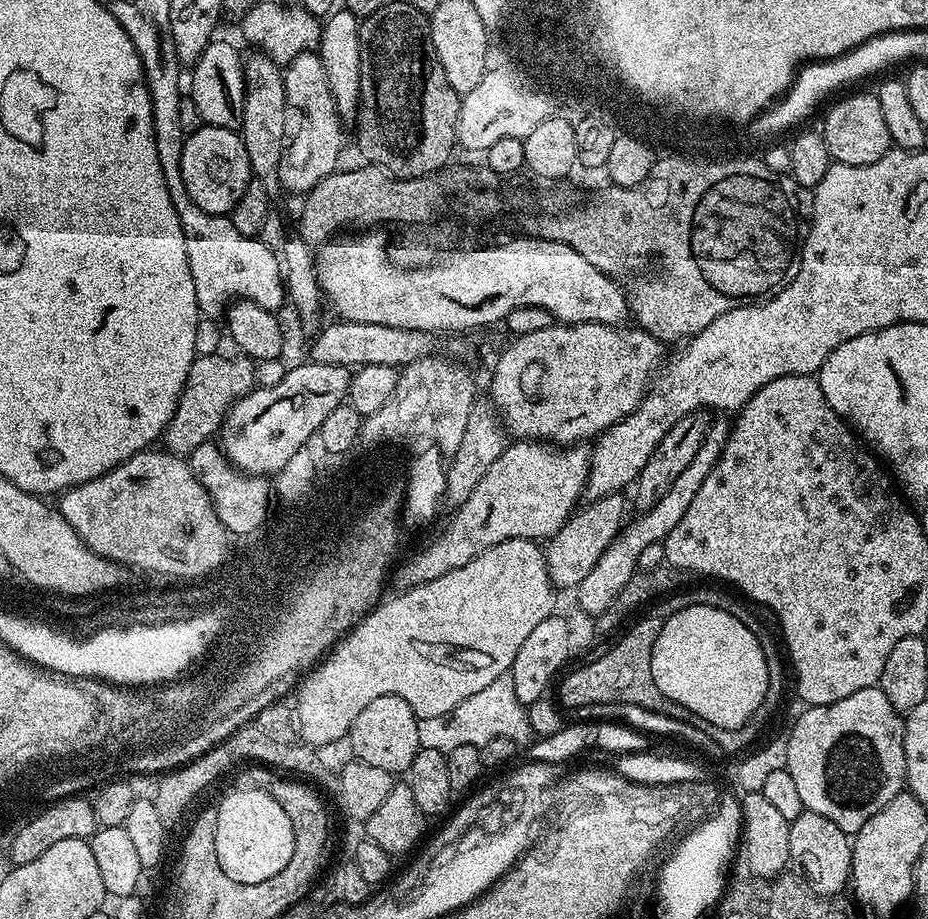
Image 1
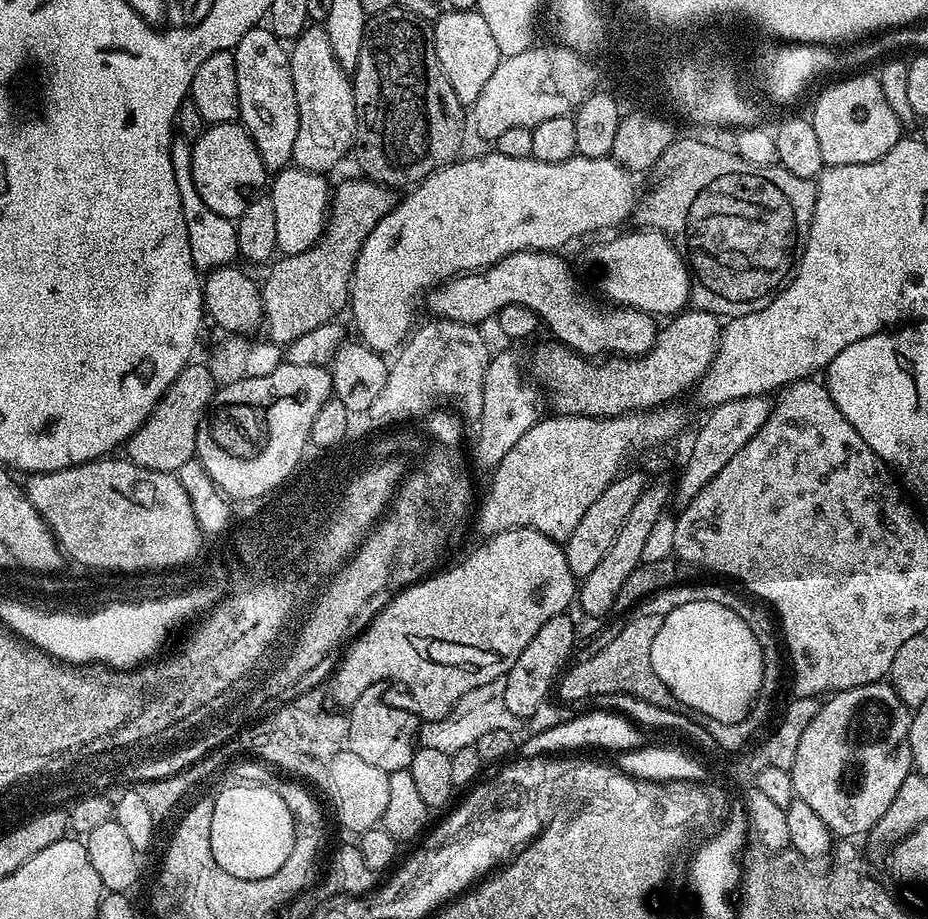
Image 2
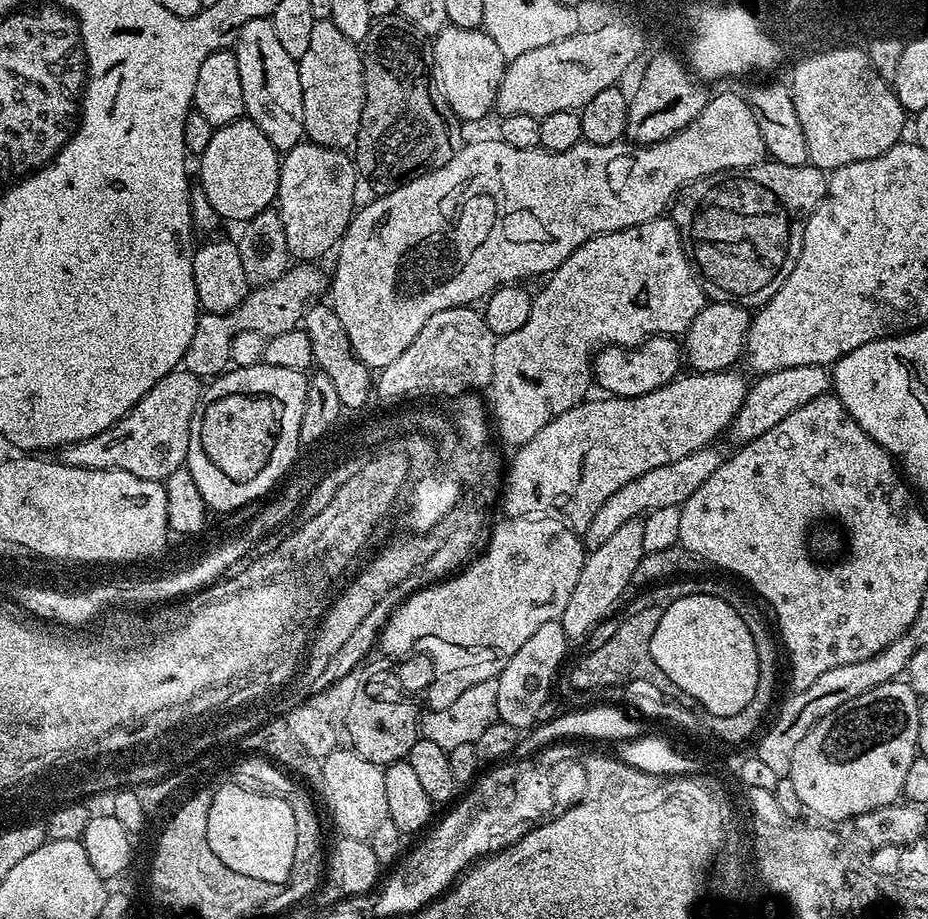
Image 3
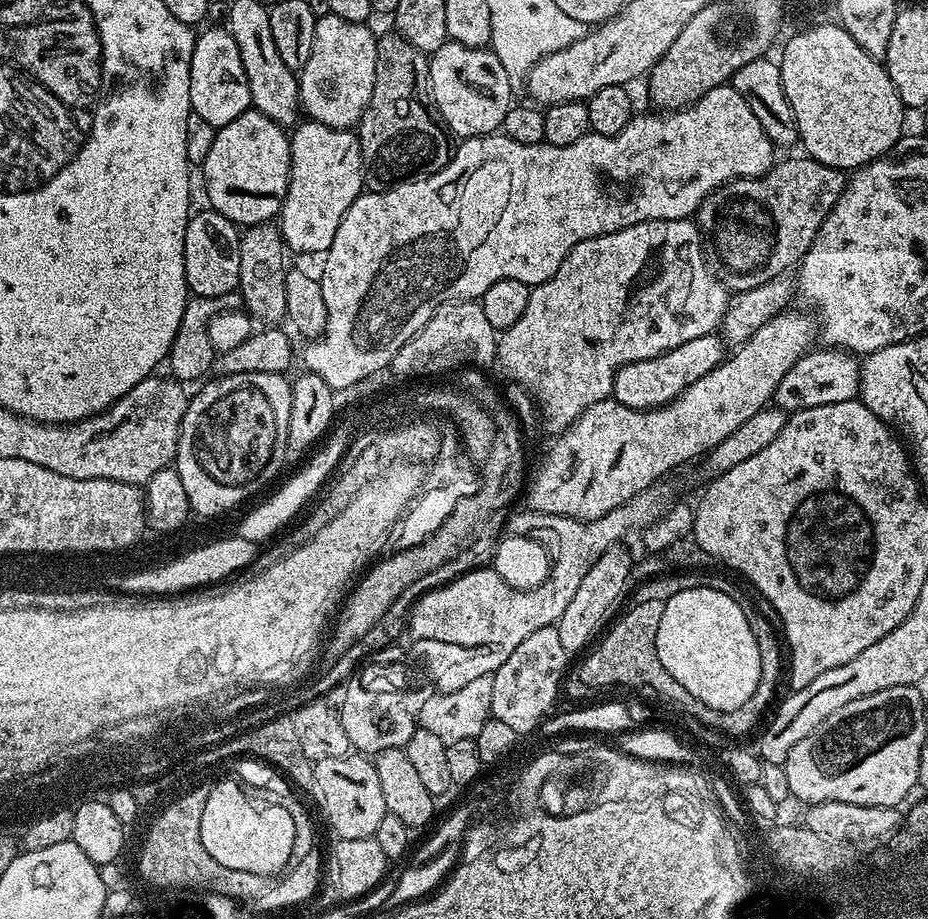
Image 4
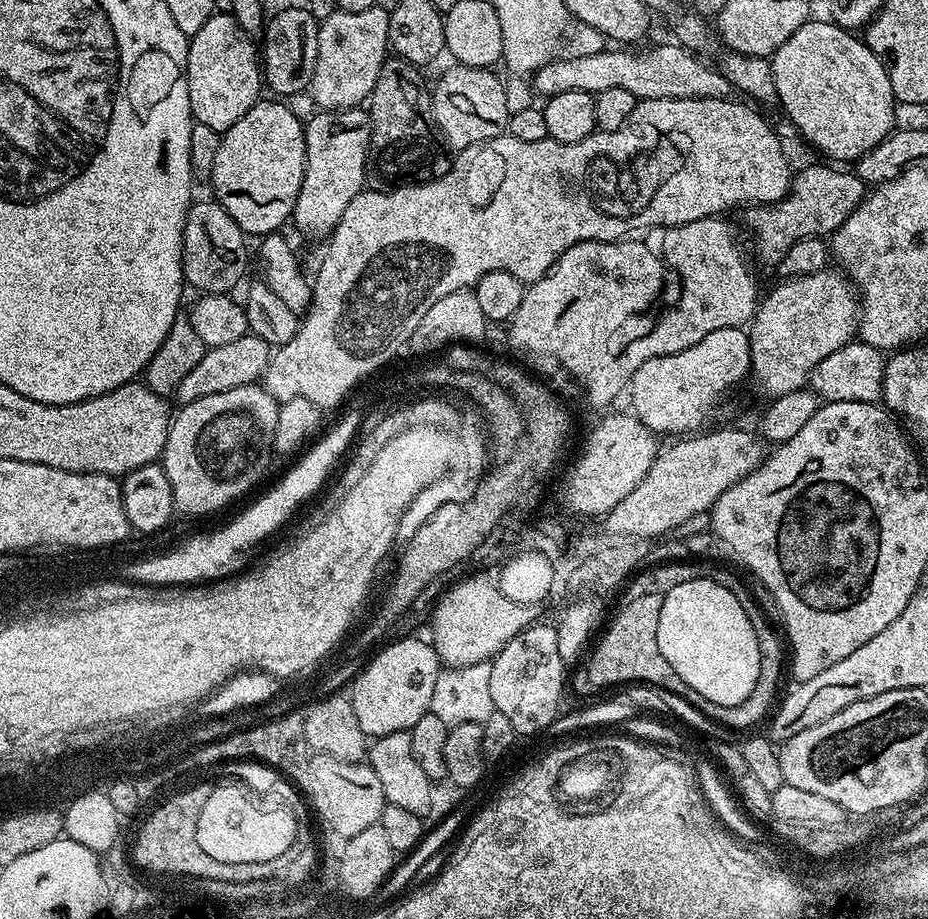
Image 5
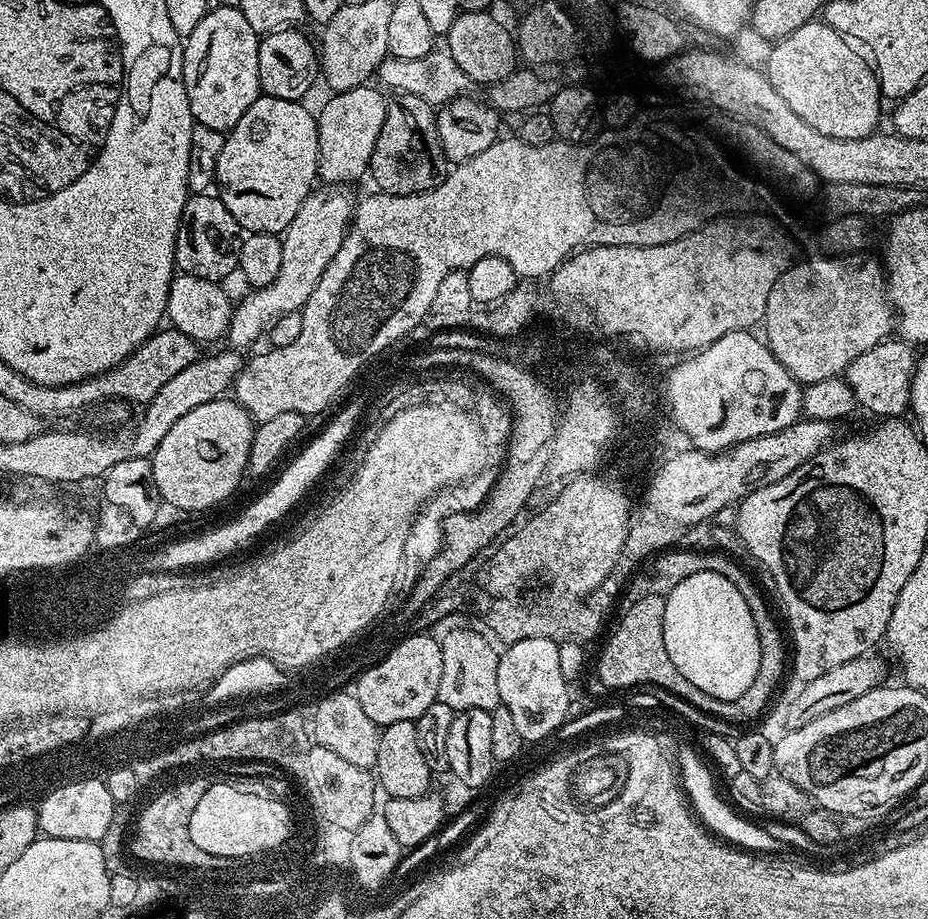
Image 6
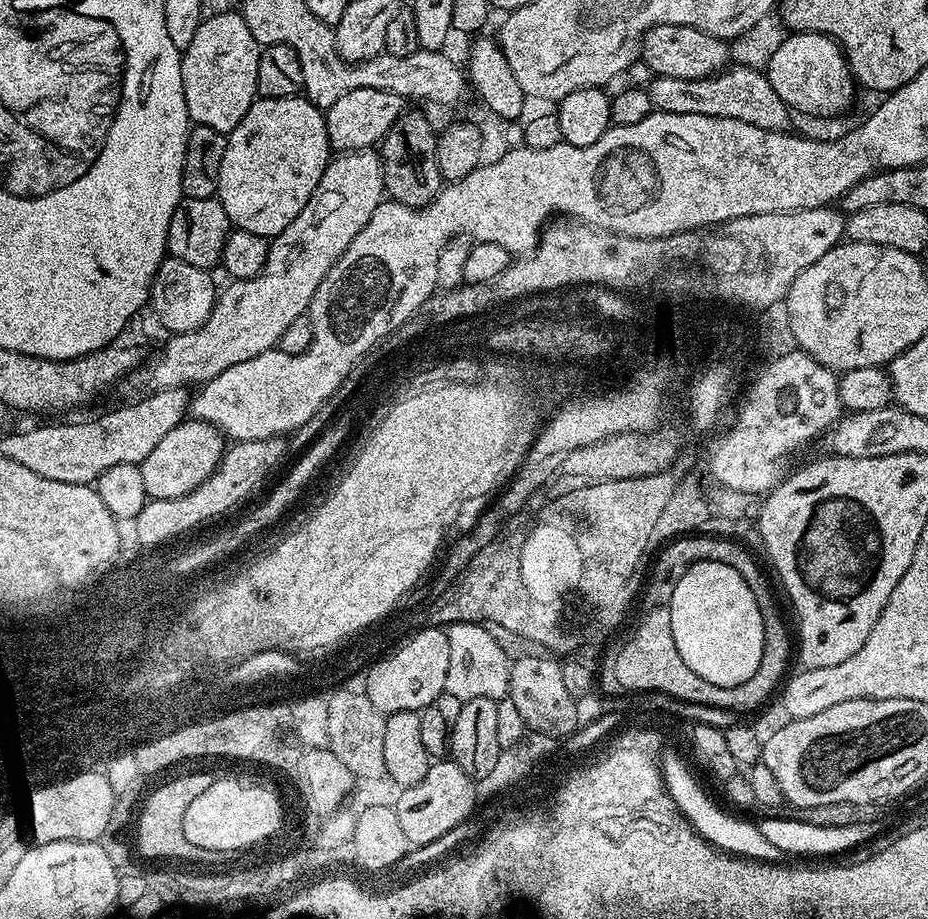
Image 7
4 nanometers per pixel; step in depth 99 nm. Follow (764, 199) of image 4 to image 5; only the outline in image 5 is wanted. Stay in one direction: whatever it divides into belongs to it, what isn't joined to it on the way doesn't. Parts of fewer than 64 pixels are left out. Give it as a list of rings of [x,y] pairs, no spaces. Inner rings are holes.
[[[828,162],[823,163],[808,164],[801,172],[797,171],[792,178],[792,187],[779,202],[757,204],[745,211],[748,213],[745,214],[744,220],[748,223],[749,230],[752,231],[752,240],[756,243],[756,252],[760,255],[762,263],[772,264],[772,266],[779,265],[780,259],[786,254],[786,250],[790,250],[790,246],[794,246],[794,242],[802,242],[802,238],[807,236],[831,237],[832,233],[838,230],[838,226],[842,226],[842,222],[846,222],[848,215],[863,202],[866,195],[866,185],[856,175],[855,171],[839,172],[836,169],[839,167]]]

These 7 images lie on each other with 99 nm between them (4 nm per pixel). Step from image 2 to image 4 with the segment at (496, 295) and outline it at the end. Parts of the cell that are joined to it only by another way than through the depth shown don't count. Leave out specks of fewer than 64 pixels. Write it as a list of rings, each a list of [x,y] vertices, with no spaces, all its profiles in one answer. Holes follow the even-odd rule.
[[[719,335],[690,338],[690,342],[682,342],[682,346],[674,346],[674,350],[655,356],[652,360],[639,360],[622,365],[614,378],[611,399],[631,408],[661,407],[682,394],[686,386],[698,382],[702,374],[710,374],[710,370],[717,368],[724,359],[726,345]]]

